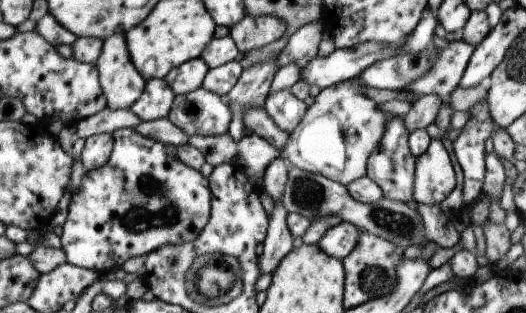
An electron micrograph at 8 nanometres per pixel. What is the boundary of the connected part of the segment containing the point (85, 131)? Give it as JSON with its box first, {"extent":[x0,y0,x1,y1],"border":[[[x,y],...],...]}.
{"extent":[74,106,143,139],"border":[[[105,106],[99,112],[79,120],[75,124],[74,136],[86,139],[91,135],[111,134],[114,130],[125,127],[134,129],[141,122],[143,121],[131,109],[111,110]]]}

